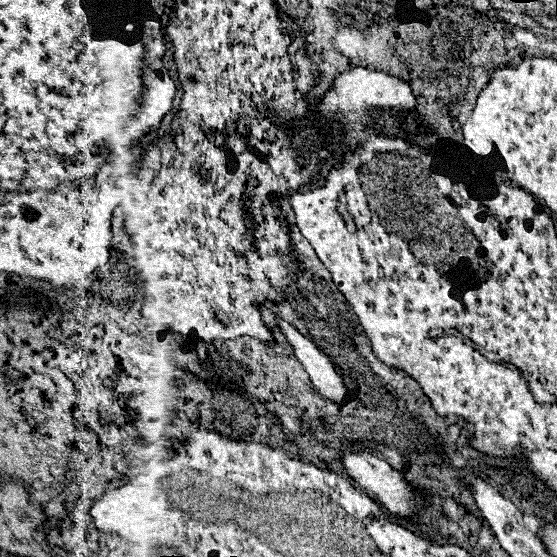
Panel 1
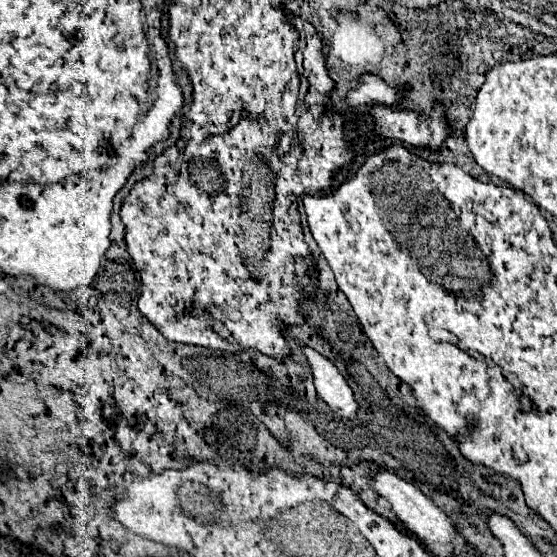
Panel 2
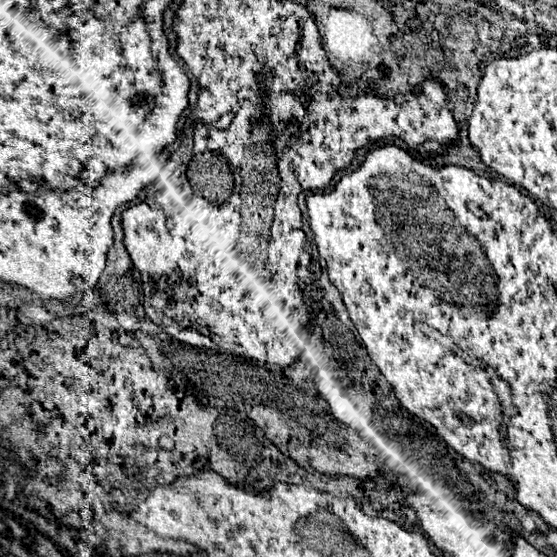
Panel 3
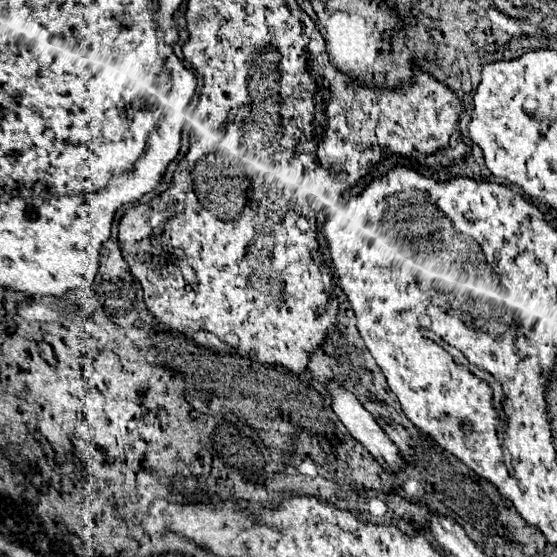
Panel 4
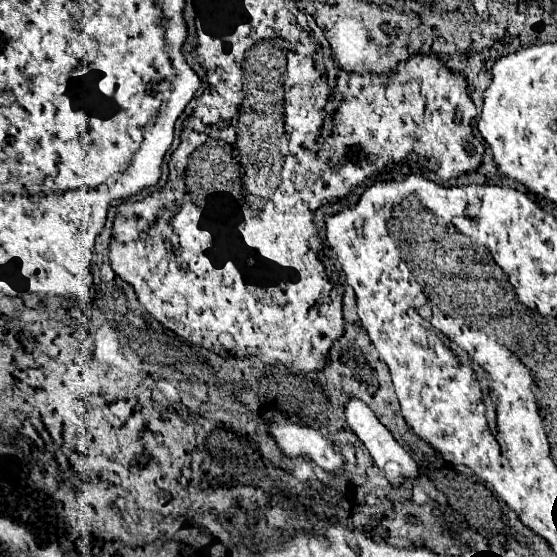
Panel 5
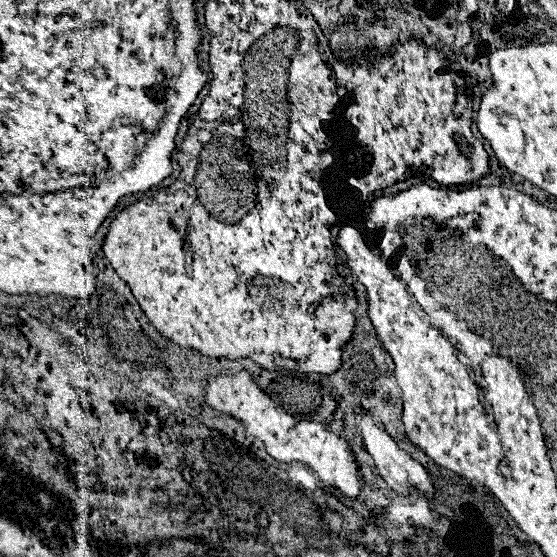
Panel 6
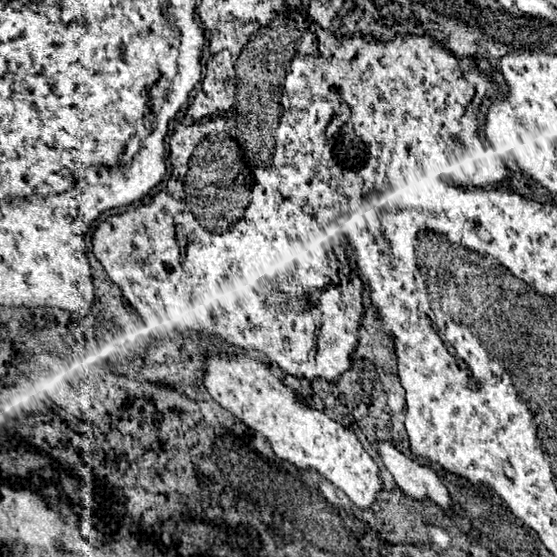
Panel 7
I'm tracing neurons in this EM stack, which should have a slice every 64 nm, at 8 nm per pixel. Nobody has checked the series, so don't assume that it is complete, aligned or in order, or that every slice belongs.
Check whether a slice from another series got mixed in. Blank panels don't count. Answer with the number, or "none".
none

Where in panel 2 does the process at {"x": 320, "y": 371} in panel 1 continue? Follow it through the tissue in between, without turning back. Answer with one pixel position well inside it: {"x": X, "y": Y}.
{"x": 332, "y": 387}

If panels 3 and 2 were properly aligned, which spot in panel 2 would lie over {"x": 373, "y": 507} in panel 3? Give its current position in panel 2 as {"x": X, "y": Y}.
{"x": 371, "y": 506}

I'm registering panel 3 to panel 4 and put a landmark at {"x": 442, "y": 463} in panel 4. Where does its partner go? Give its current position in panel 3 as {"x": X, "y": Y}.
{"x": 435, "y": 454}

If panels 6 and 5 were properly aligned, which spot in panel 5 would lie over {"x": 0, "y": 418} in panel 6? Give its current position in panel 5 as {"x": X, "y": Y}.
{"x": 0, "y": 413}

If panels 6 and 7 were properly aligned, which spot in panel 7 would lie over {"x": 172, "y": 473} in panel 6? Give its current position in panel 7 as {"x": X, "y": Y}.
{"x": 178, "y": 466}

